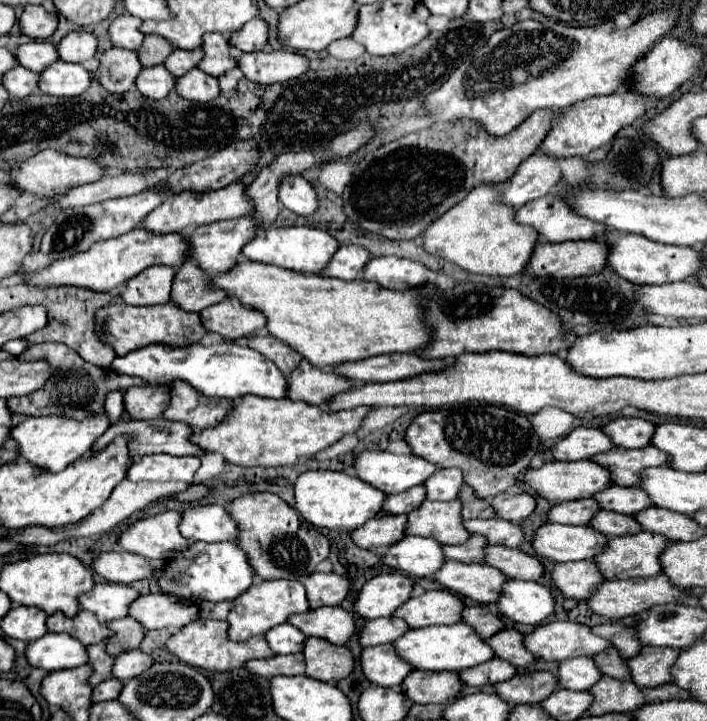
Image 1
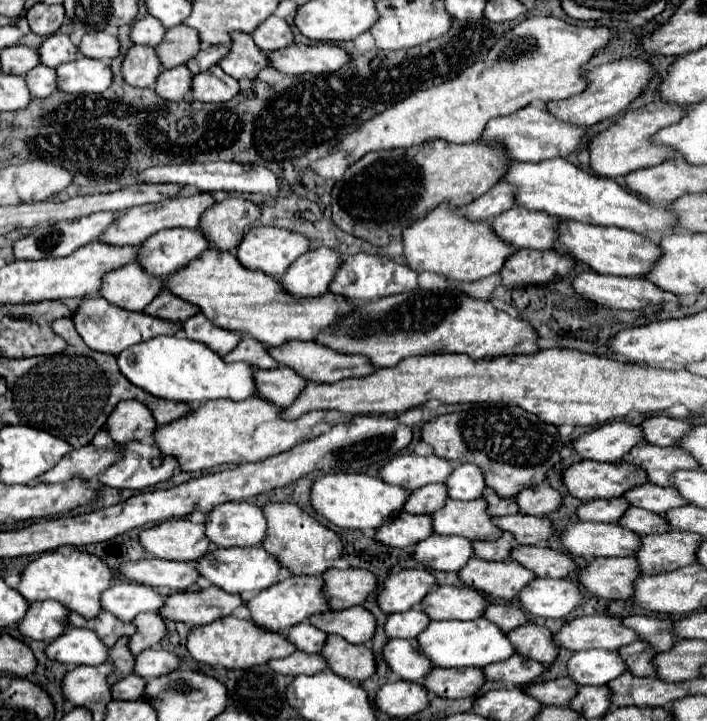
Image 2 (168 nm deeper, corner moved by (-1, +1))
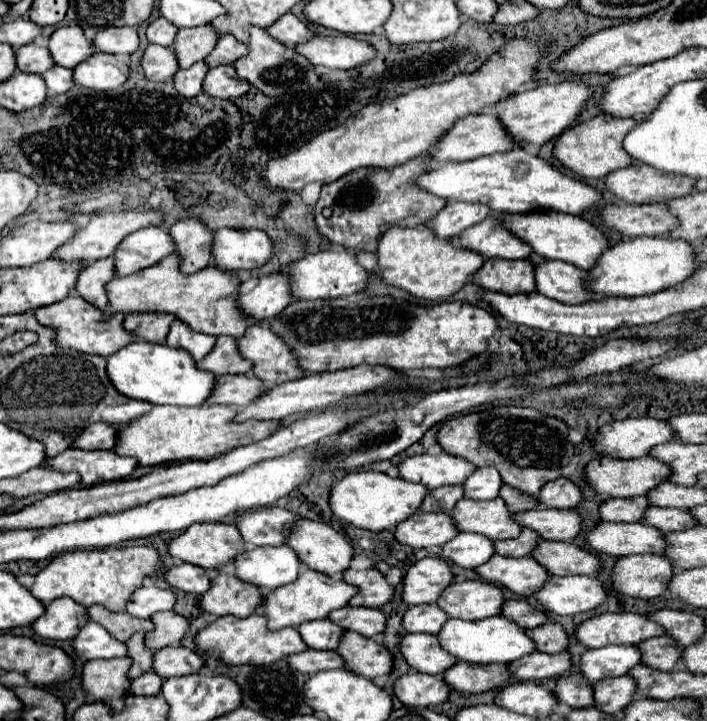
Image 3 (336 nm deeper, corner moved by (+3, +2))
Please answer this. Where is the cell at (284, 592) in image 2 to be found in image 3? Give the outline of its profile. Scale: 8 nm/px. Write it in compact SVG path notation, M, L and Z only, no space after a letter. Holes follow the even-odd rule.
M306 569L306 571L300 573L300 579L296 579L296 583L288 583L280 589L270 591L264 597L264 603L260 605L260 609L268 619L268 629L270 631L284 629L284 627L294 627L296 629L304 621L324 619L330 611L348 605L348 601L354 593L356 593L356 587L344 583L342 579L332 579L332 577L322 575L318 571ZM296 617L304 617L304 619L296 619Z

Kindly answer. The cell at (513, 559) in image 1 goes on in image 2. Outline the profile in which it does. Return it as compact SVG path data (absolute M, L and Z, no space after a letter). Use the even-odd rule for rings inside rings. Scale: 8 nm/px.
M516 546L510 552L510 560L516 560L534 570L538 578L566 578L578 566L574 558L562 550L538 546Z

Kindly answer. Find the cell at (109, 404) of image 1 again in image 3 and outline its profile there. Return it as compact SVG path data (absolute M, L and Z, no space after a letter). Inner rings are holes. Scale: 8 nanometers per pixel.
M76 447L66 449L54 459L46 459L52 469L58 471L76 471L82 475L82 485L98 485L108 481L128 479L138 463L132 457L116 455L116 451L80 451Z

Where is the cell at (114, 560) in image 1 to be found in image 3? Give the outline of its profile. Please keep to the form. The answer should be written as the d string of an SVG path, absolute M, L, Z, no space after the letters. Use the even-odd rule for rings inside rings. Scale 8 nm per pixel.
M178 563L178 565L170 567L162 575L162 579L170 587L192 593L192 595L202 595L210 587L210 579L206 577L204 569L200 569L198 565L190 565L190 563Z

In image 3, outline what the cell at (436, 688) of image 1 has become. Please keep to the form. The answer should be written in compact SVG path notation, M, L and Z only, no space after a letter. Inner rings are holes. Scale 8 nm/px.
M454 663L442 679L450 689L460 693L484 693L502 687L510 675L506 665L474 665L474 663Z

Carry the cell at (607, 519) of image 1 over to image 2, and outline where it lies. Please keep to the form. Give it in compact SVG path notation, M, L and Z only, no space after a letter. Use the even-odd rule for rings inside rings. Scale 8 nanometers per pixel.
M630 506L628 508L628 512L620 518L620 524L624 528L630 528L632 532L636 532L640 536L662 534L662 532L672 530L672 526L668 524L668 520L662 514L654 514L650 510L636 508L636 506Z

